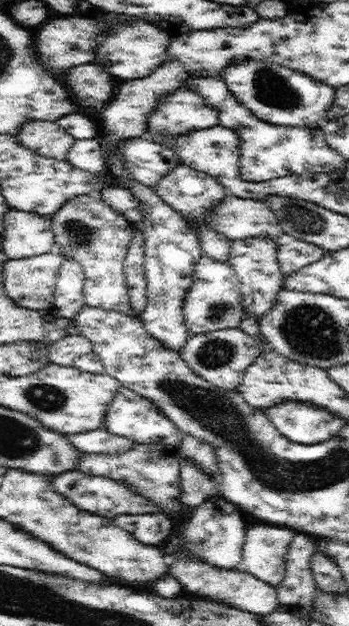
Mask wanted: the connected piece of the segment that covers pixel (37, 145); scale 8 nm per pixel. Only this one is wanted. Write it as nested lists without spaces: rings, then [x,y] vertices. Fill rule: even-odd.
[[[52,121],[29,122],[17,137],[31,150],[59,160],[67,160],[70,151],[78,143],[77,138],[63,129],[59,122]]]

